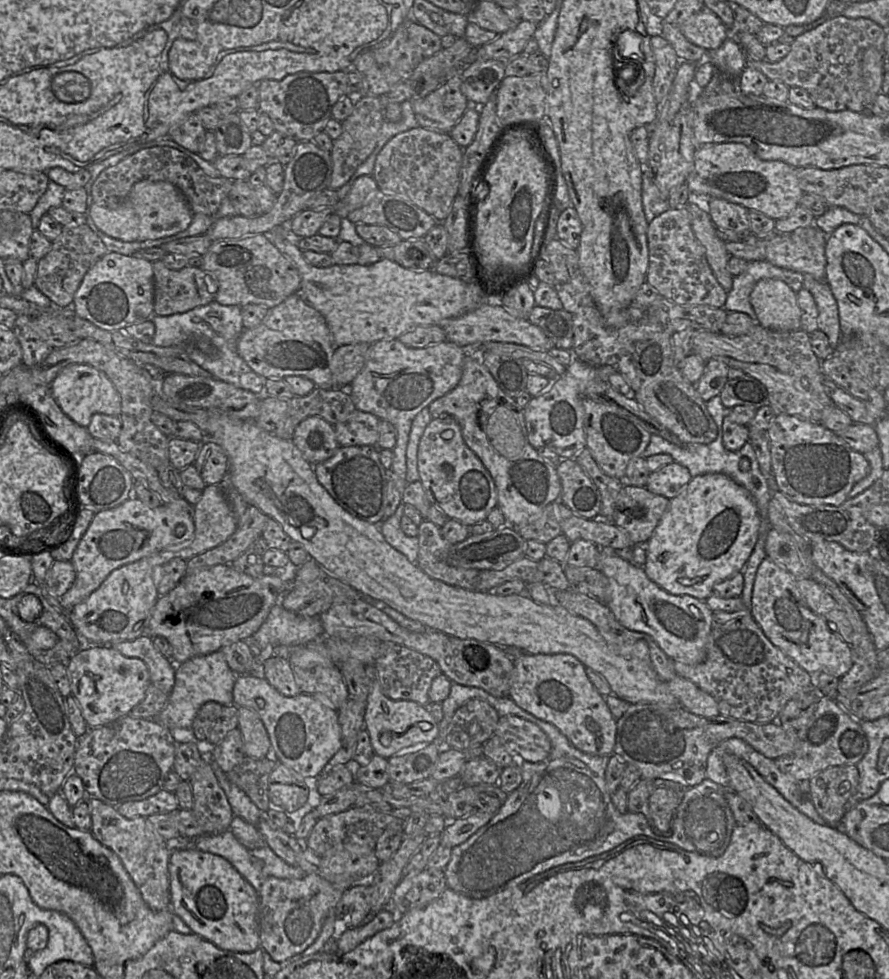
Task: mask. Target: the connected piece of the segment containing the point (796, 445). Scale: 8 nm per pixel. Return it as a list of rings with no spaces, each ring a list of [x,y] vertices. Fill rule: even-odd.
[[[777,414],[767,429],[771,453],[772,475],[778,491],[789,500],[804,505],[837,506],[848,499],[853,486],[869,474],[869,463],[864,455],[853,450],[844,440],[821,423],[788,414]]]

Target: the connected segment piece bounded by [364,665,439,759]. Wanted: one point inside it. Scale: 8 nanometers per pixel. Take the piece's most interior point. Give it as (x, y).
(394, 726)

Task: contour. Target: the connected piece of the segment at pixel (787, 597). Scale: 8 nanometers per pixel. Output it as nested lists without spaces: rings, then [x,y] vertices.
[[[769,558],[757,569],[749,611],[771,643],[809,674],[824,672],[840,679],[852,667],[851,646],[810,610],[795,578]]]

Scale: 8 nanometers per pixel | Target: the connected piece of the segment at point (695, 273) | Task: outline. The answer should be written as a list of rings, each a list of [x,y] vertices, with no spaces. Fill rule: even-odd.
[[[687,206],[669,209],[648,223],[647,243],[649,265],[646,283],[666,299],[681,306],[707,305],[723,308],[727,292],[715,278],[706,260],[704,248],[694,235]]]

